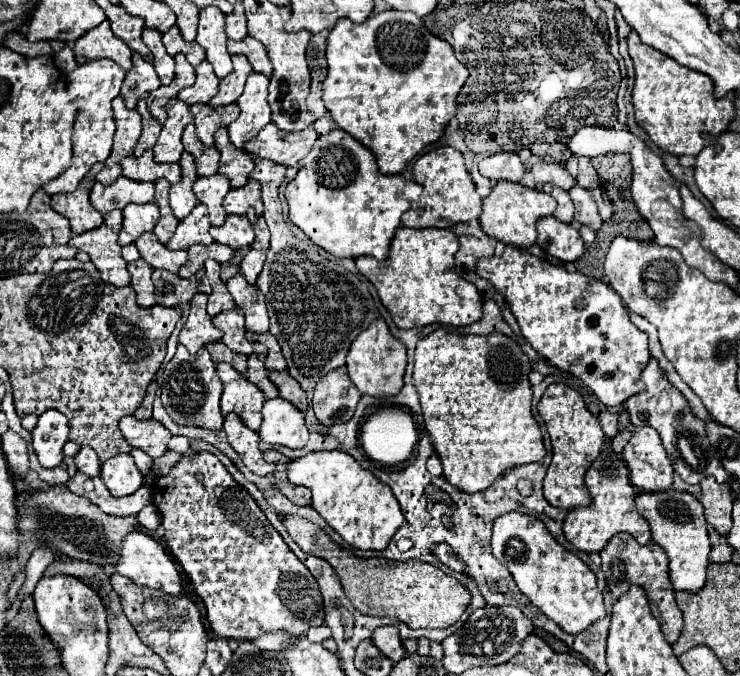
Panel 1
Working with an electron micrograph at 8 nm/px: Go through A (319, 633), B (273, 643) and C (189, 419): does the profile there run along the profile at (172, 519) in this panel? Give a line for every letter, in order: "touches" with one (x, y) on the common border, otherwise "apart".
A: touches (314, 626)
B: touches (270, 631)
C: apart

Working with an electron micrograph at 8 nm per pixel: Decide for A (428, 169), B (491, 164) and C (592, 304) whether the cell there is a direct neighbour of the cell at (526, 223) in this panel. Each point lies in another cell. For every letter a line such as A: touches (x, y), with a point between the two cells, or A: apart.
A: touches (482, 208)
B: touches (508, 181)
C: touches (516, 246)

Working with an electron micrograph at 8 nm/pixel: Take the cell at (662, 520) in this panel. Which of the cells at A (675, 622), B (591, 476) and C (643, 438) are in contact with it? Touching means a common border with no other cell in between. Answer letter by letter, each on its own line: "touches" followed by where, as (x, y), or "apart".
A: touches (667, 561)
B: touches (642, 516)
C: touches (653, 491)

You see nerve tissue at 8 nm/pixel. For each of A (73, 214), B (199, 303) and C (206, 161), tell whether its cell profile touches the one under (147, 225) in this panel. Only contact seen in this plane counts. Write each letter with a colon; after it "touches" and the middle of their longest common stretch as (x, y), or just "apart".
A: apart
B: apart
C: apart

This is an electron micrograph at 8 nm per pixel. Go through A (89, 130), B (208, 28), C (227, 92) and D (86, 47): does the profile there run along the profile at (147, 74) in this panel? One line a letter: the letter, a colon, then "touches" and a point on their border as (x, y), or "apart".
A: touches (122, 83)
B: apart
C: apart
D: touches (131, 63)

